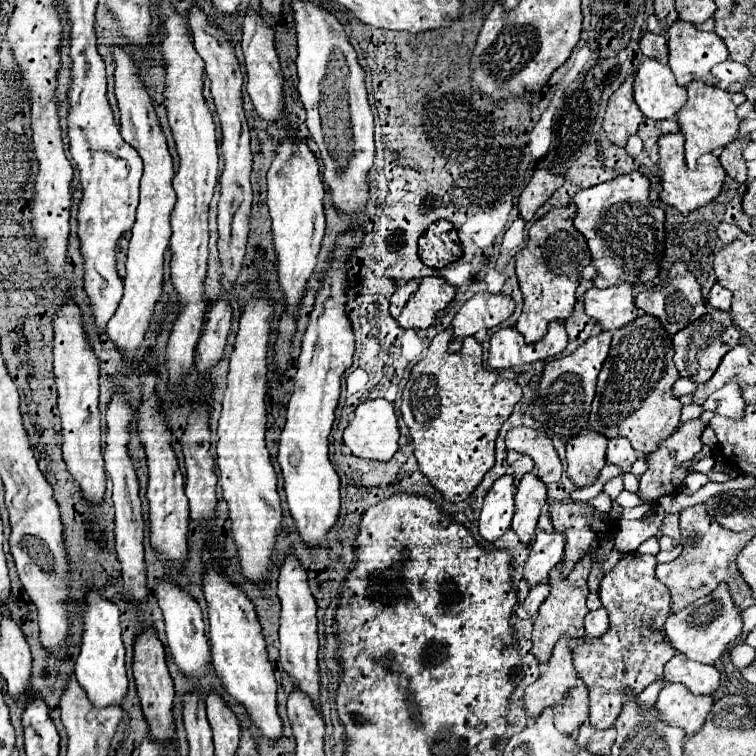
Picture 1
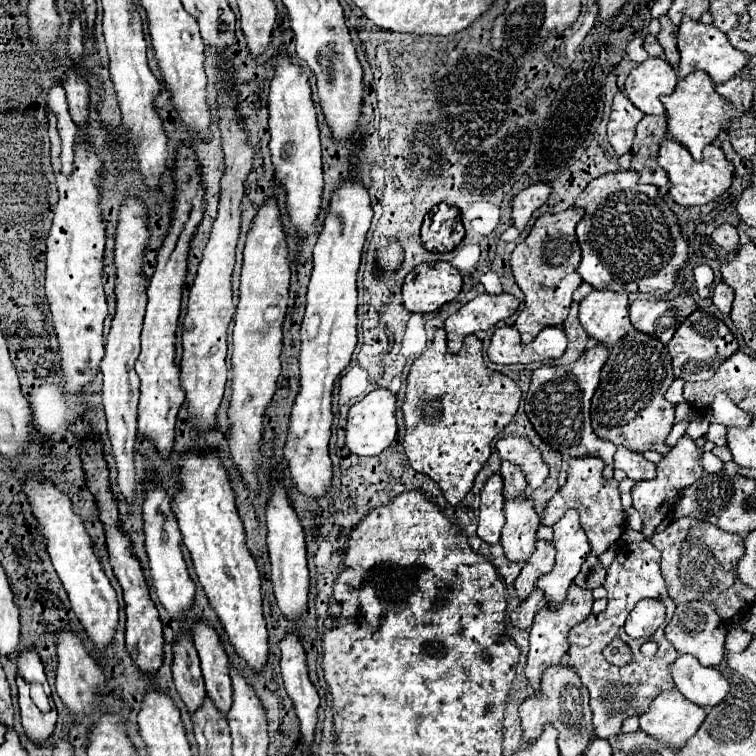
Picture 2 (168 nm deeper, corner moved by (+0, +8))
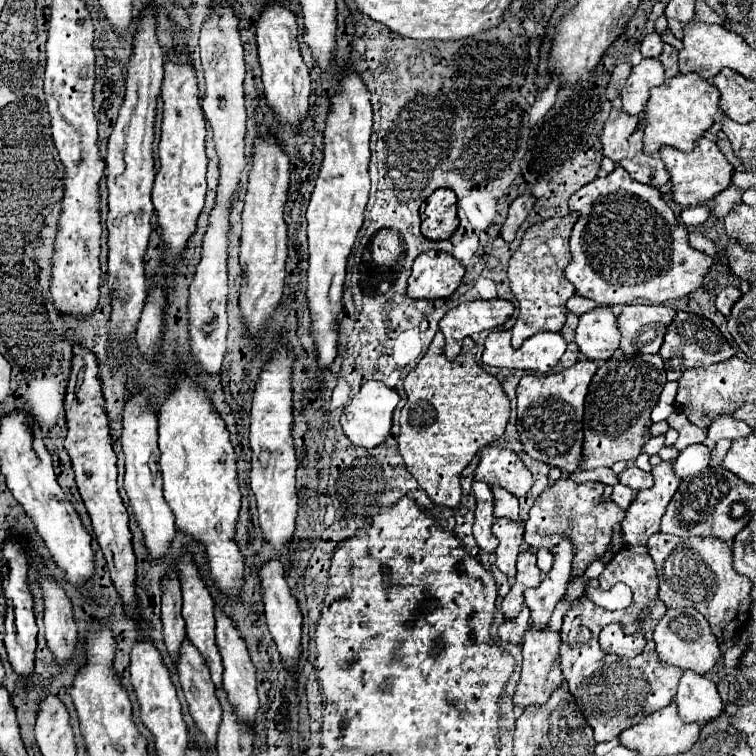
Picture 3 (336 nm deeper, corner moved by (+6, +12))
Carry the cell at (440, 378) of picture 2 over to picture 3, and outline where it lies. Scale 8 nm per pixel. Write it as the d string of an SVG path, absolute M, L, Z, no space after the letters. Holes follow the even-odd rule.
M438 331L427 350L427 354L421 358L421 362L407 374L403 380L405 392L407 392L407 404L401 410L401 434L399 434L399 452L403 456L405 468L411 472L411 476L421 484L421 488L429 494L429 498L437 506L455 508L461 500L461 472L463 468L473 460L473 456L487 444L499 440L505 432L507 420L509 420L509 398L503 392L499 380L491 374L487 374L477 364L477 344L473 338L463 340L461 354L449 362L444 354L444 336Z

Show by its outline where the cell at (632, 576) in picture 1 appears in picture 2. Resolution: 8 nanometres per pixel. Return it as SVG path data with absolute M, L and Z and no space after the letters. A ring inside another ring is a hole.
M649 540L625 544L617 552L611 566L607 568L607 580L603 584L605 590L607 590L607 600L609 600L607 610L601 612L599 616L589 616L585 622L577 624L567 636L567 640L569 640L569 652L567 652L569 658L567 658L567 662L569 662L569 666L573 666L577 670L577 674L581 676L583 686L589 690L591 710L593 710L593 726L595 726L595 734L599 738L611 738L611 736L619 734L621 722L627 716L641 714L643 710L647 710L647 704L651 704L651 700L657 694L661 694L663 690L675 688L675 682L671 680L671 674L669 674L667 666L679 656L679 652L673 648L673 644L663 634L665 624L671 620L671 616L675 612L675 604L667 596L667 586L665 586L665 580L663 580L661 570L659 570L659 558L661 558L661 552ZM641 598L655 598L655 600L663 602L665 608L667 608L667 618L653 636L649 636L649 638L631 638L631 636L625 634L623 626L625 626L625 620L627 620L629 612L633 610L633 606ZM615 638L629 644L629 648L633 652L631 662L627 666L621 666L621 668L609 664L601 654L603 648ZM647 640L657 642L659 650L657 650L655 656L643 656L639 652L639 648Z

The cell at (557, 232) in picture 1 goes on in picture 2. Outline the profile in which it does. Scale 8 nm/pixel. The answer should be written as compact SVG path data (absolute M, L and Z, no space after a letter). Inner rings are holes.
M567 208L557 214L543 214L533 224L529 236L515 246L511 254L511 268L517 286L525 294L523 310L515 322L515 328L521 332L523 344L535 340L535 336L545 326L561 326L569 314L571 296L575 288L583 282L577 274L581 262L581 248L575 236L575 226L583 216L583 208Z

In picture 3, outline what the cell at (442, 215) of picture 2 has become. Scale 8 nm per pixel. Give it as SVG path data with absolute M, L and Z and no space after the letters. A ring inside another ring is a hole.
M449 188L435 190L421 204L421 232L429 240L447 240L459 226L457 196Z

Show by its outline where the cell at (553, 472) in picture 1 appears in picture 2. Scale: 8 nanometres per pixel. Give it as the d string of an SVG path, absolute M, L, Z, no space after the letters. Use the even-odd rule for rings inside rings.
M507 436L507 438L499 438L497 440L497 450L501 460L509 460L517 466L521 466L521 470L525 472L527 484L531 488L537 488L545 482L545 478L549 476L549 466L543 462L541 450L523 436Z

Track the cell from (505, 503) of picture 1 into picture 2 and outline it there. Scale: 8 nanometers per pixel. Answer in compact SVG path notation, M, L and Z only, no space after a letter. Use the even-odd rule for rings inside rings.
M499 474L491 476L483 490L481 490L481 508L479 508L479 528L477 528L477 536L487 542L487 544L495 544L499 542L503 524L505 524L505 516L503 516L503 478Z

